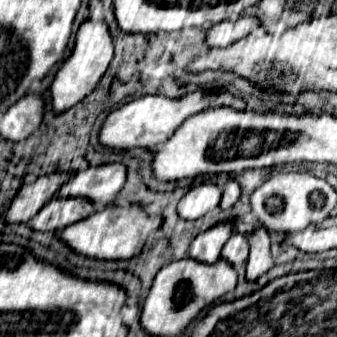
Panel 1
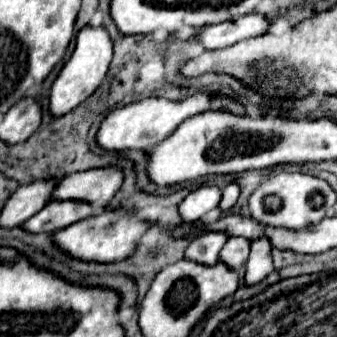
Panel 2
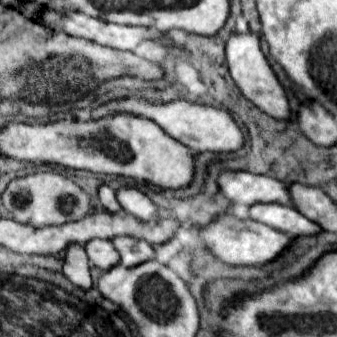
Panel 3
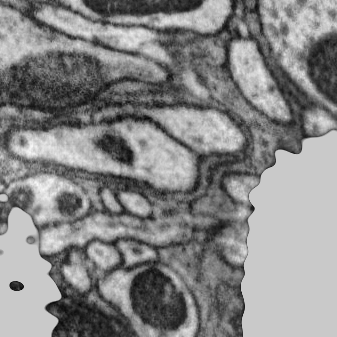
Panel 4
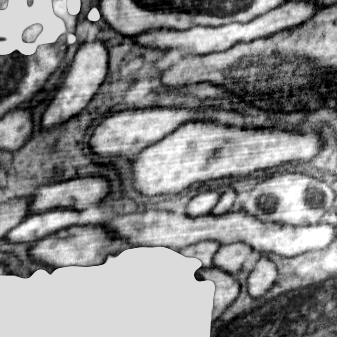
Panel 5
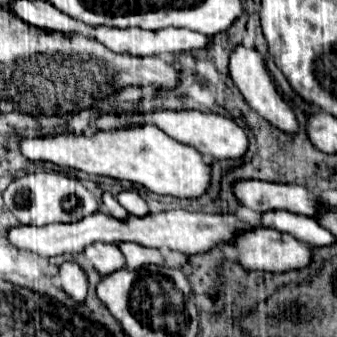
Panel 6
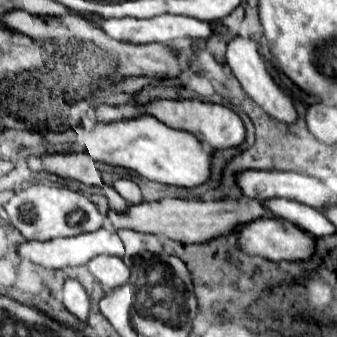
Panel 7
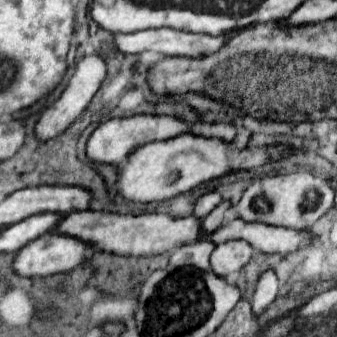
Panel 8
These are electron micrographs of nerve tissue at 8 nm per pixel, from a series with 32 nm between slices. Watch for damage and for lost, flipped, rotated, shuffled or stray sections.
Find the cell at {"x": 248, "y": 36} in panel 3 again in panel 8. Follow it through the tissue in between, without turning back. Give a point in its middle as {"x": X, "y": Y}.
{"x": 90, "y": 71}

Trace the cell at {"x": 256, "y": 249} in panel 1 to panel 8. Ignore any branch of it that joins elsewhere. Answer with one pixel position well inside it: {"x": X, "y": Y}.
{"x": 266, "y": 287}

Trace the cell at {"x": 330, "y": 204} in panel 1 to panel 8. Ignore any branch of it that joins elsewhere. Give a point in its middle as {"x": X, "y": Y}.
{"x": 297, "y": 200}

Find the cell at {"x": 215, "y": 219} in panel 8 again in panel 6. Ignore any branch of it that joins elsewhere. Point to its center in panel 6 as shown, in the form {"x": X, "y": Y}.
{"x": 112, "y": 205}

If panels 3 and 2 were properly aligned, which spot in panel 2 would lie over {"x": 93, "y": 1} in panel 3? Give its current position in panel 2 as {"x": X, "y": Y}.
{"x": 243, "y": 1}

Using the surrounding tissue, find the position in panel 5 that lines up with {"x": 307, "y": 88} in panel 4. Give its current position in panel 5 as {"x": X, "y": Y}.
{"x": 29, "y": 88}

